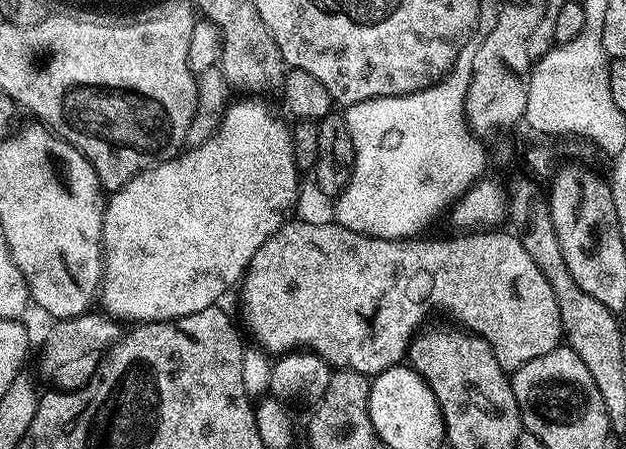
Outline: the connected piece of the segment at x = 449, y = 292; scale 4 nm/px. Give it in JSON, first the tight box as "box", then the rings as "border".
{"box":[239,220,563,375],"border":[[[290,220],[288,223],[281,226],[281,228],[275,231],[275,235],[271,235],[267,239],[267,243],[263,243],[263,247],[259,247],[259,251],[255,251],[255,255],[251,259],[251,263],[245,269],[245,276],[240,282],[239,290],[241,289],[241,317],[245,320],[244,328],[247,330],[249,328],[249,333],[254,337],[256,344],[260,346],[264,352],[270,355],[284,355],[290,354],[294,351],[308,351],[317,354],[322,358],[322,360],[329,363],[330,366],[336,367],[337,369],[354,369],[360,373],[366,375],[376,375],[382,373],[383,370],[389,369],[392,365],[402,364],[406,360],[410,342],[413,341],[415,334],[418,332],[416,330],[424,323],[429,317],[429,312],[434,309],[437,313],[450,313],[455,320],[458,321],[460,328],[462,330],[468,331],[469,333],[482,337],[493,349],[493,354],[495,359],[499,363],[499,367],[506,371],[512,371],[523,367],[523,363],[527,363],[531,359],[539,359],[539,355],[547,355],[547,351],[558,348],[562,344],[563,334],[561,332],[561,320],[559,319],[559,303],[555,303],[555,291],[551,291],[551,283],[547,283],[547,279],[543,277],[542,271],[539,271],[539,267],[536,266],[535,261],[530,254],[525,250],[525,242],[520,236],[512,237],[509,233],[497,233],[501,231],[469,231],[464,235],[457,235],[461,237],[453,237],[448,241],[445,237],[433,237],[430,241],[421,241],[422,239],[402,239],[400,241],[388,241],[387,239],[379,239],[378,237],[368,237],[367,235],[359,235],[355,231],[351,231],[347,227],[336,223],[330,223],[328,225],[325,221],[293,221]]]}

